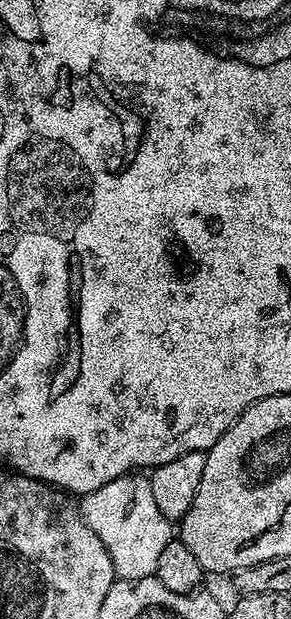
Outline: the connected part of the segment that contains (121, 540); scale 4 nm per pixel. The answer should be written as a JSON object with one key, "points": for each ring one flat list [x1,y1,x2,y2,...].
{"points":[[139,472,122,474,117,480,109,480,109,484,105,484,105,488,97,488,93,492,82,495,81,513,83,519,89,524,89,528,93,528,93,532,97,532,101,544,105,544,105,548,113,560,116,575,128,582,152,577,157,568,157,559,161,557,165,544,169,544,173,540,172,519,166,518,161,512,161,508,157,508,157,499,153,497,150,477]]}

